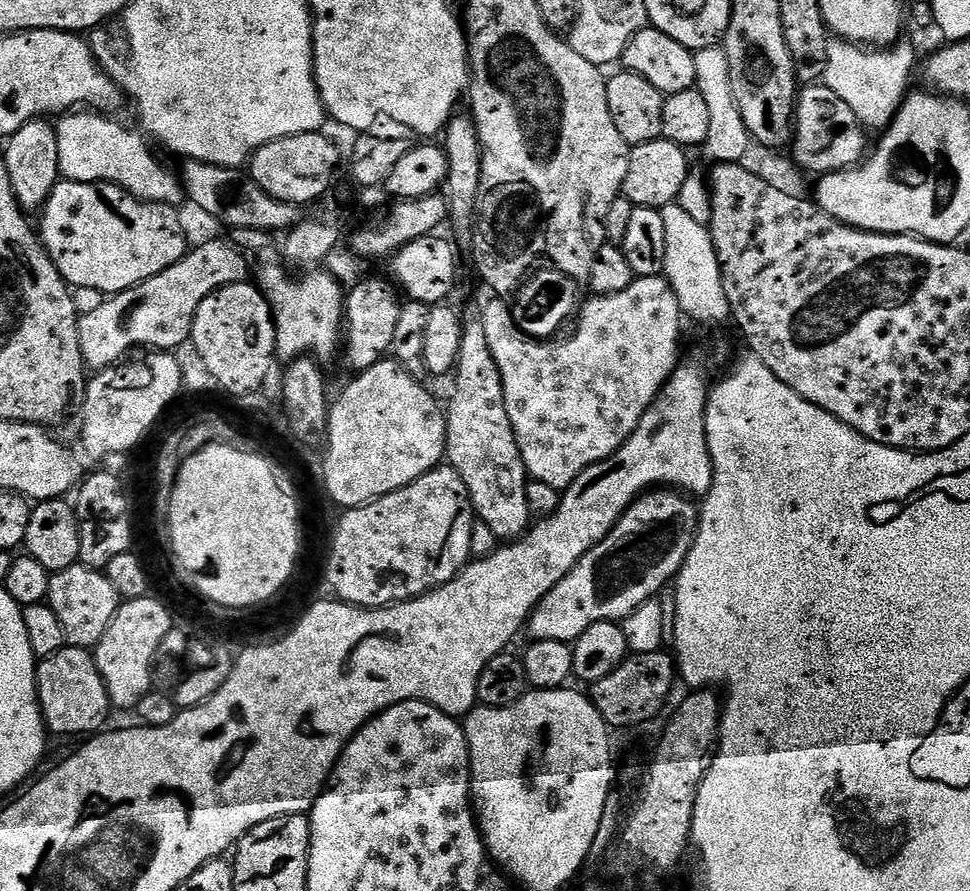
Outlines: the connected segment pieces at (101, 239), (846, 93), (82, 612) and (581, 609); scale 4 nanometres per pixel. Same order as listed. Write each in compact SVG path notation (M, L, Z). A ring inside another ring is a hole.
M61 179L54 186L50 198L45 202L42 211L39 213L39 216L41 216L40 224L38 223L38 235L44 245L44 249L48 251L48 256L54 262L54 266L60 271L66 283L73 289L89 288L105 294L115 294L130 290L134 286L154 278L154 274L162 274L162 270L174 266L174 262L182 260L184 255L188 253L190 241L188 241L187 234L184 233L184 224L180 221L180 216L176 211L177 209L173 205L151 204L145 200L140 200L137 196L131 196L128 191L117 184L91 184L90 182Z
M839 38L828 45L828 61L824 71L824 83L854 114L865 129L883 130L896 116L900 103L910 91L908 79L912 76L912 67L916 64L916 52L905 42L897 43L887 50L873 50Z
M79 562L66 570L50 575L48 605L54 610L62 631L66 633L65 645L70 648L95 649L97 642L106 634L114 614L122 603L118 590L110 586L110 578L99 568L88 568Z
M652 490L634 501L618 518L612 532L606 534L606 538L602 538L594 550L586 553L574 570L570 570L570 574L566 574L566 578L562 578L562 582L558 582L558 586L546 594L546 598L542 598L536 611L528 617L526 632L529 632L529 637L532 640L572 644L591 624L607 620L623 622L636 608L651 601L657 595L655 592L662 591L667 584L669 587L696 540L698 508L691 503L695 504L679 490Z

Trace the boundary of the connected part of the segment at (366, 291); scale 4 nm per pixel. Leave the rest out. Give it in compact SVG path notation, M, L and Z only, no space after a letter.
M372 276L369 280L354 285L352 292L350 288L344 302L342 348L345 353L348 351L348 364L353 368L353 373L366 371L391 353L401 307L401 293L391 279L379 280Z

